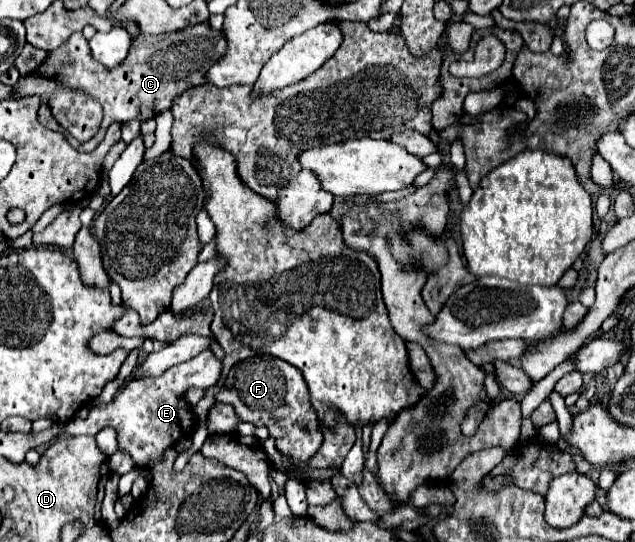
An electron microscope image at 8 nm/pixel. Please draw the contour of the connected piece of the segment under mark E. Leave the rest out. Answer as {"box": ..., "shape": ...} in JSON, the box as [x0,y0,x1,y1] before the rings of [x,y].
{"box":[65,351,221,469],"shape":[[[203,351],[185,363],[173,365],[165,375],[157,379],[129,381],[109,403],[103,403],[97,397],[95,401],[91,401],[89,417],[71,419],[65,431],[69,435],[97,435],[101,429],[113,427],[117,431],[117,445],[131,457],[133,467],[149,469],[155,461],[161,459],[165,449],[175,447],[179,439],[195,433],[195,413],[187,403],[185,393],[191,387],[209,389],[217,385],[219,377],[221,361],[217,361],[211,351]]]}

